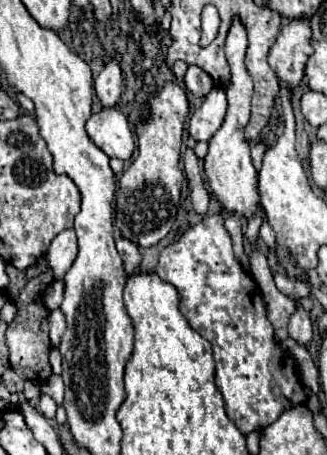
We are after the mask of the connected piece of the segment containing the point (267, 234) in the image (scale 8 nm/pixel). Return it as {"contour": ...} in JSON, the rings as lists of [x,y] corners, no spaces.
{"contour":[[[263,222],[263,226],[261,226],[261,240],[275,252],[277,240],[275,240],[275,232],[273,232],[273,228],[269,226],[269,222]]]}

